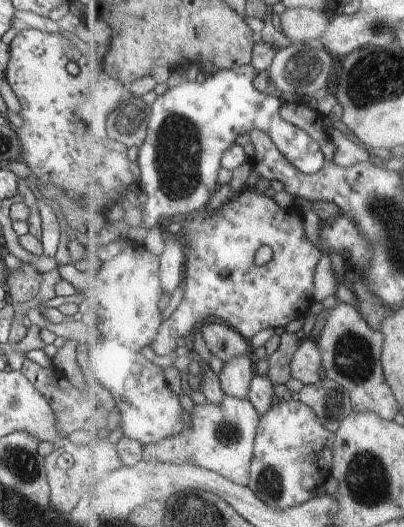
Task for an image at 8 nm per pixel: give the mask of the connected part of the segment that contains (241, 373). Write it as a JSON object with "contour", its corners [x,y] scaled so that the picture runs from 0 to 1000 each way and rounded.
{"contour":[[[592,674],[562,685],[547,706],[550,725],[564,750],[616,755],[636,700],[621,674]]]}

